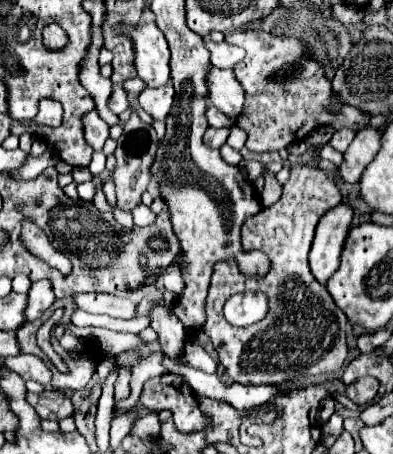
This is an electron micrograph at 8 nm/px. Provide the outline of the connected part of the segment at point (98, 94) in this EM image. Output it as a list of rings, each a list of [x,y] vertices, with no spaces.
[[[93,20],[93,42],[91,42],[91,48],[89,48],[89,56],[83,60],[81,64],[81,74],[79,74],[79,80],[83,84],[83,88],[91,94],[91,98],[95,100],[95,106],[97,106],[97,112],[99,116],[109,124],[119,124],[119,117],[117,114],[113,114],[109,108],[107,108],[107,98],[111,98],[111,90],[113,90],[113,84],[109,78],[103,78],[99,74],[99,64],[97,64],[97,54],[99,54],[99,48],[103,46],[103,34],[101,34],[101,28],[95,24]]]

